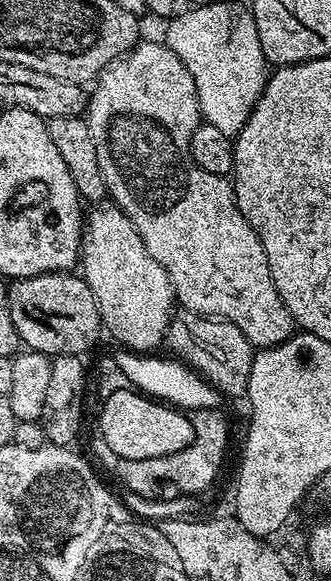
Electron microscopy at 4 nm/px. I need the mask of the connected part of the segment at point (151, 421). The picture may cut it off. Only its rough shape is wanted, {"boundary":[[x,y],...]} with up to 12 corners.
{"boundary":[[124,386],[99,434],[123,458],[163,458],[193,441],[184,411]]}

